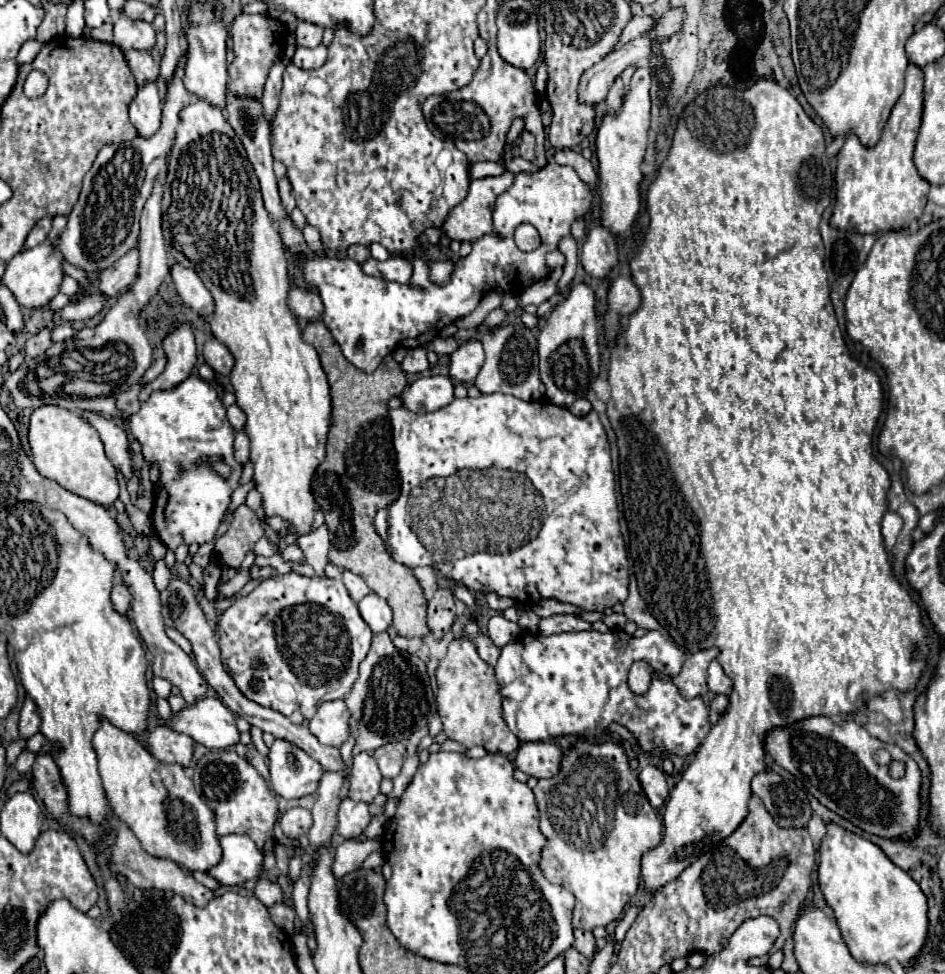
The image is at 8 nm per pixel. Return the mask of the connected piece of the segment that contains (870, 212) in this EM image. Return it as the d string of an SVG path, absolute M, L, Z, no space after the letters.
M909 63L905 75L905 91L895 103L889 121L883 127L875 147L861 145L855 133L845 137L845 145L837 155L837 207L831 225L857 233L879 233L883 229L909 229L921 217L929 195L929 183L919 175L913 163L913 149L923 113L923 71Z

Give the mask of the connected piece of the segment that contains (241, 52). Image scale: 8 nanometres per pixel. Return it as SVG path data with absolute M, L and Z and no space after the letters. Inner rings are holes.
M239 15L231 25L231 37L233 37L233 53L235 61L229 65L229 91L235 95L247 95L259 99L263 93L263 85L267 79L267 73L273 65L273 61L283 53L285 47L285 27L267 17L267 15ZM277 27L277 37L275 37Z

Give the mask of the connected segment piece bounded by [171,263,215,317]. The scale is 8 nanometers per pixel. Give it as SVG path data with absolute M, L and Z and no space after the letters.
M175 263L171 267L171 275L173 275L173 283L177 289L177 295L181 297L181 301L193 309L195 313L209 317L215 311L215 303L213 297L209 293L209 289L203 285L203 281L199 279L199 275L193 269L187 269L179 263Z

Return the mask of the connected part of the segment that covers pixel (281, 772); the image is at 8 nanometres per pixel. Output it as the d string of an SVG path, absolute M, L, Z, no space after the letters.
M277 739L269 749L269 773L275 793L285 799L299 799L317 791L325 771L299 747Z

